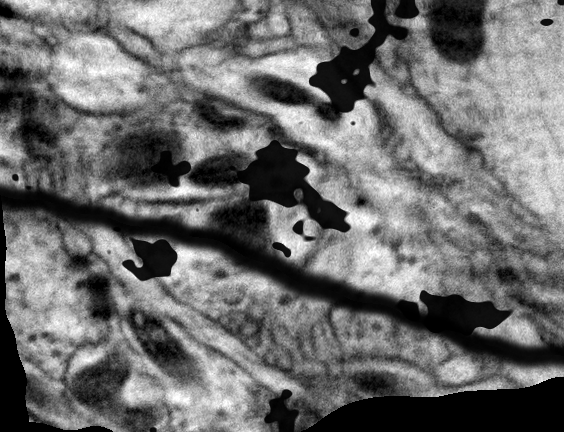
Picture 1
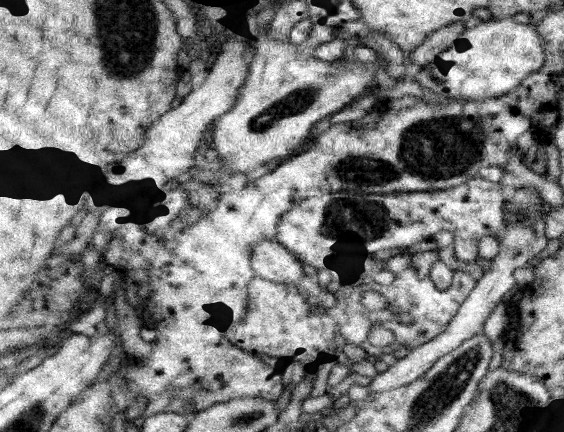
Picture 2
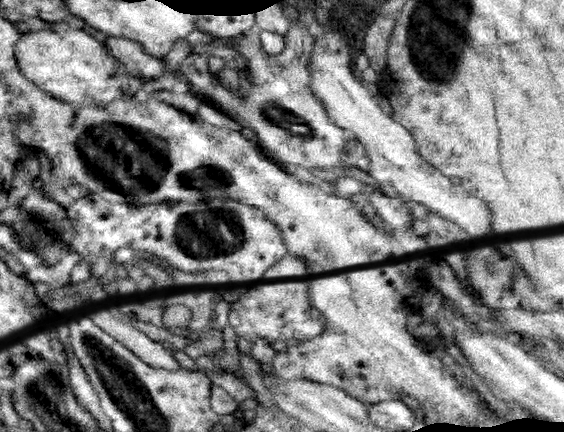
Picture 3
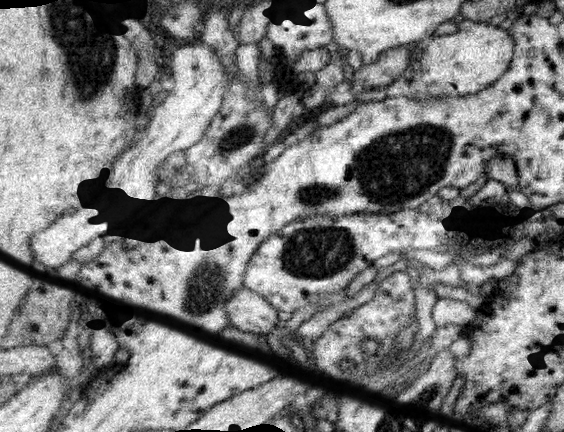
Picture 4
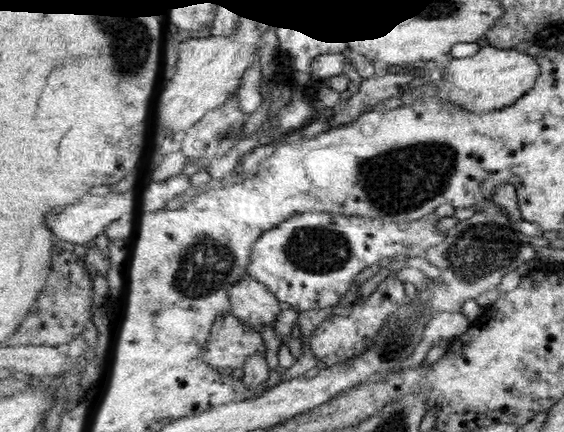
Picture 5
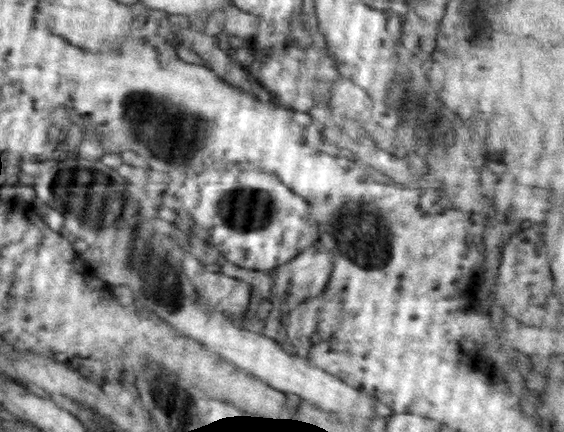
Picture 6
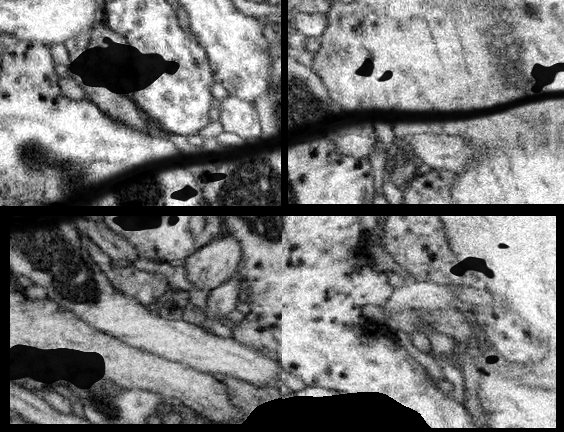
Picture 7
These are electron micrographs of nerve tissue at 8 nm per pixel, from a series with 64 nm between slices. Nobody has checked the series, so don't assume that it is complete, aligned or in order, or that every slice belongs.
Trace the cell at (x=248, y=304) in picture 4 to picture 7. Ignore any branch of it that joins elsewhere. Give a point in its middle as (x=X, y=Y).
(x=214, y=265)

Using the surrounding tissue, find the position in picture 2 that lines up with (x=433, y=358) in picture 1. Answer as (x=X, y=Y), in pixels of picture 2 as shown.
(x=182, y=409)

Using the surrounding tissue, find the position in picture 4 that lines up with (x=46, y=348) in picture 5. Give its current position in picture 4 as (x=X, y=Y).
(x=42, y=348)

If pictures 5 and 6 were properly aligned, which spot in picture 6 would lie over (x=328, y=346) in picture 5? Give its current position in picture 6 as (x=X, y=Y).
(x=232, y=304)

